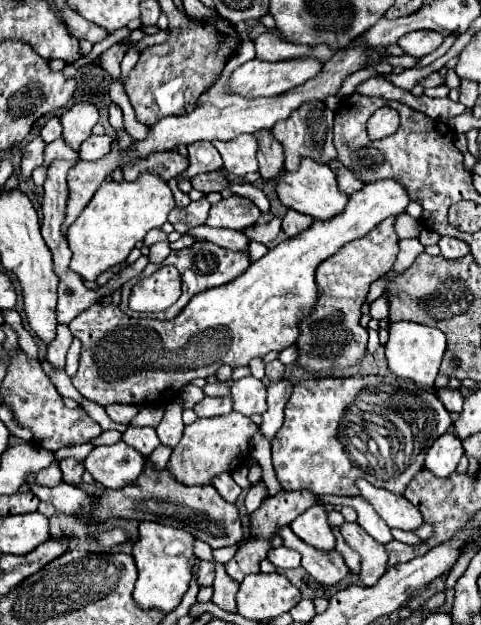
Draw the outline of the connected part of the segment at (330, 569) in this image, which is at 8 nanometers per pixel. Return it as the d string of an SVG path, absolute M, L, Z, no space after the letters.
M289 526L277 528L275 534L283 538L283 546L287 546L287 548L291 548L291 550L297 550L297 552L303 556L301 566L303 566L317 582L321 582L321 584L325 584L325 586L335 586L335 584L339 584L339 582L345 578L345 574L349 572L349 568L347 568L345 562L343 562L343 556L341 556L337 550L333 550L333 552L321 552L319 548L313 548L313 546L305 544L299 536L295 536Z

